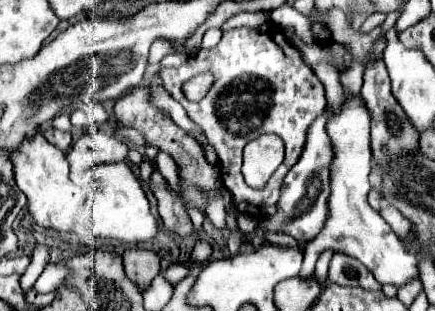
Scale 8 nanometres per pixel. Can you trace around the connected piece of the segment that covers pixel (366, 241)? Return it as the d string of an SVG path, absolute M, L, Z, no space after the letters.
M344 92L344 104L338 114L332 114L326 122L326 134L332 142L334 158L330 162L330 196L328 196L328 216L322 232L310 240L304 248L304 264L300 278L308 280L314 274L314 264L324 250L342 250L348 256L360 260L378 282L408 282L418 278L416 262L418 256L408 254L402 240L392 234L386 220L368 204L370 182L368 174L372 170L370 152L370 112L360 94Z

